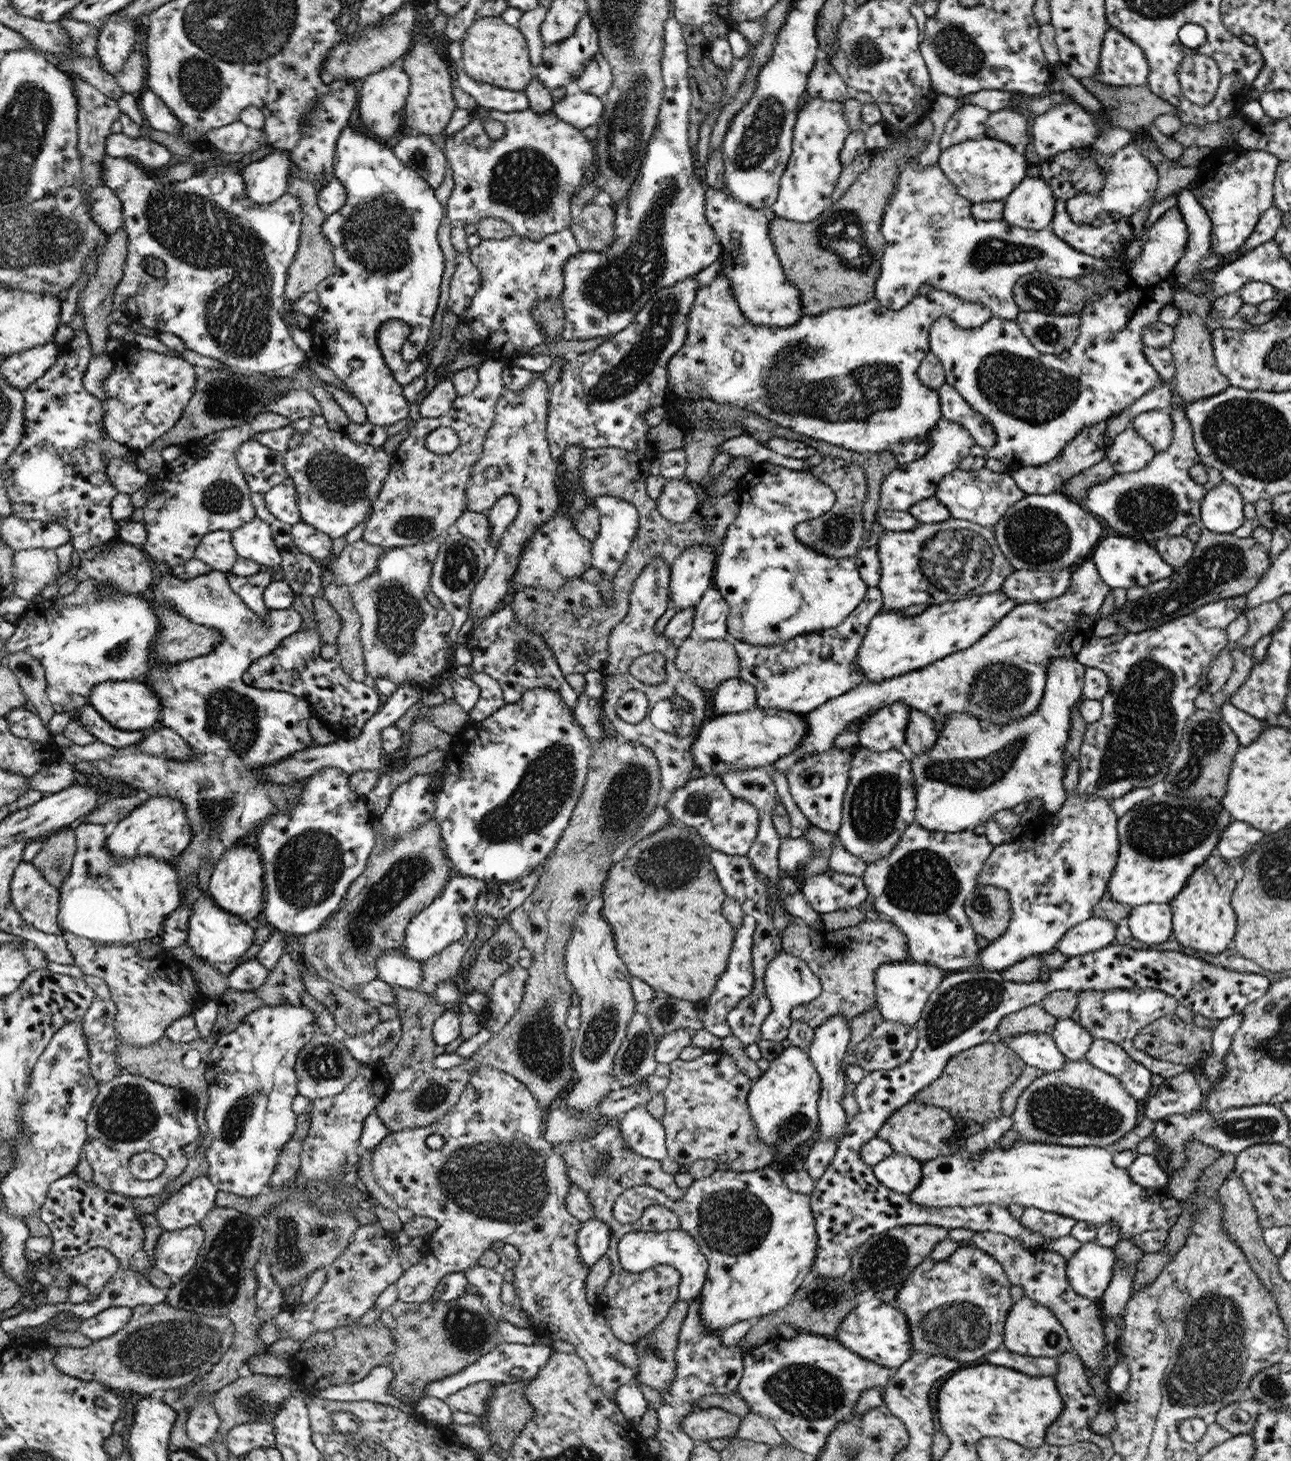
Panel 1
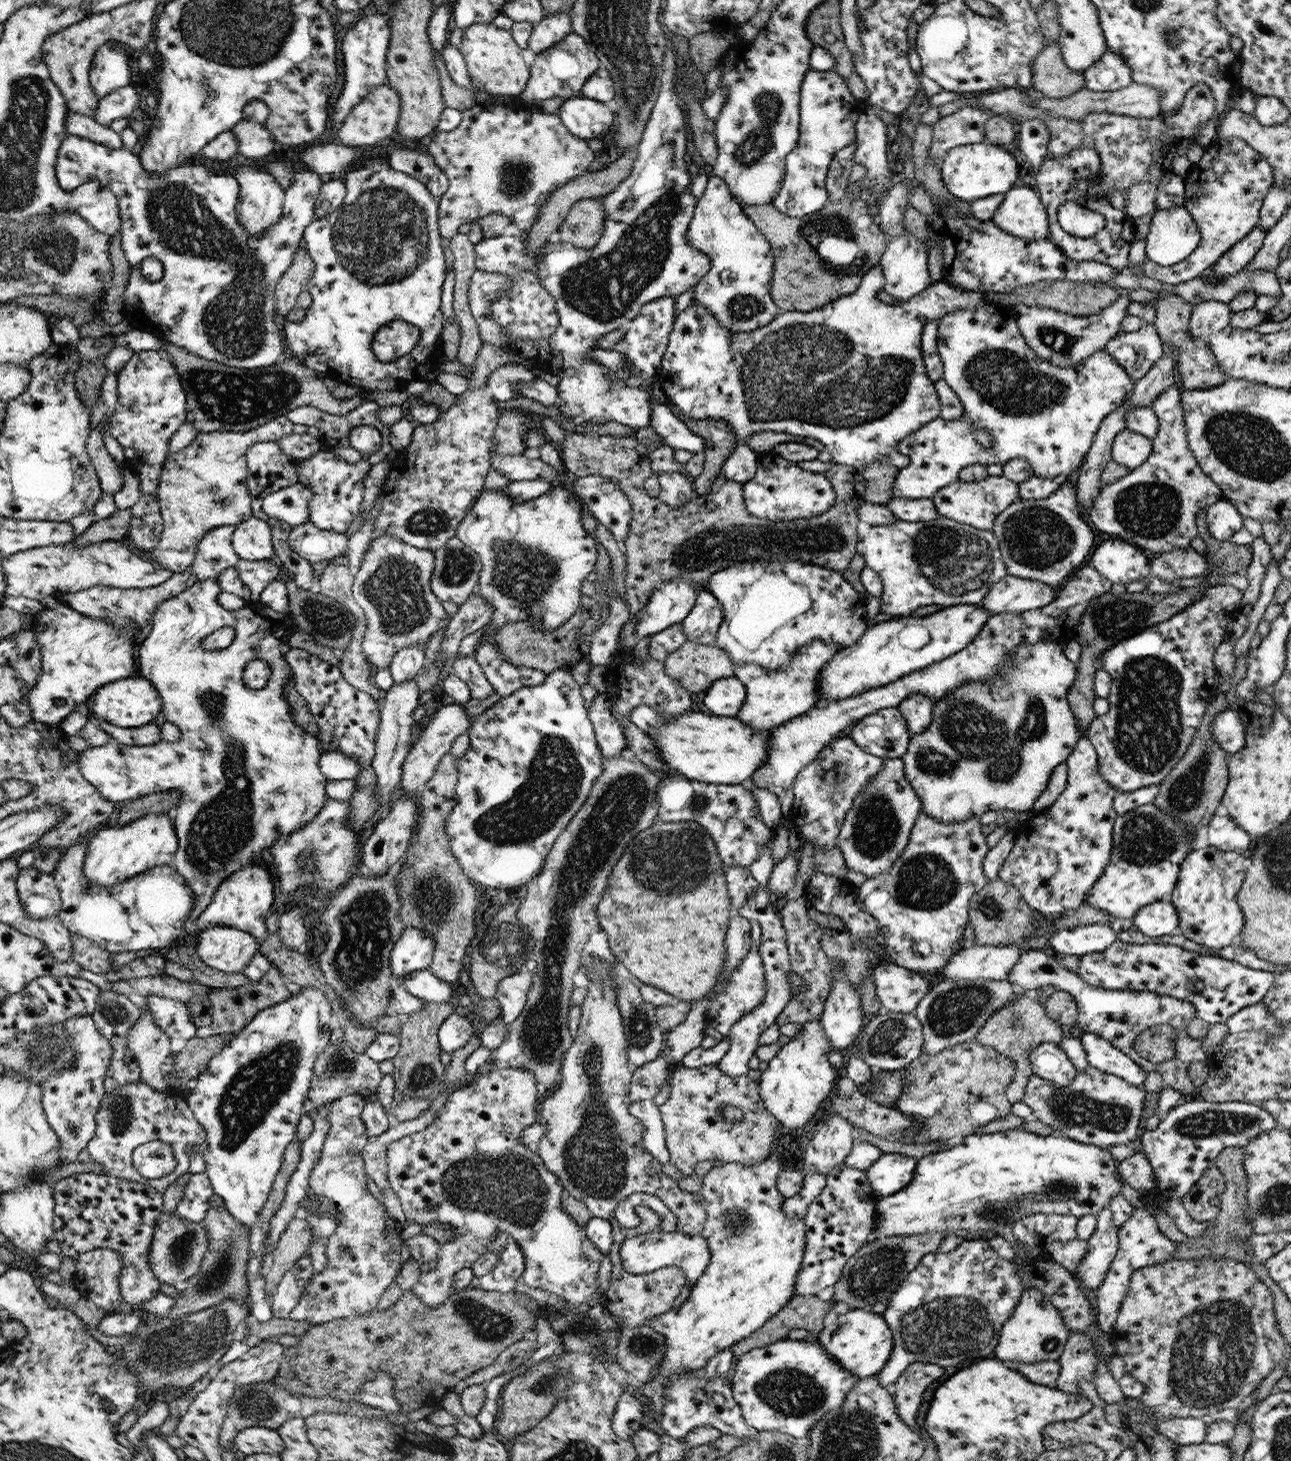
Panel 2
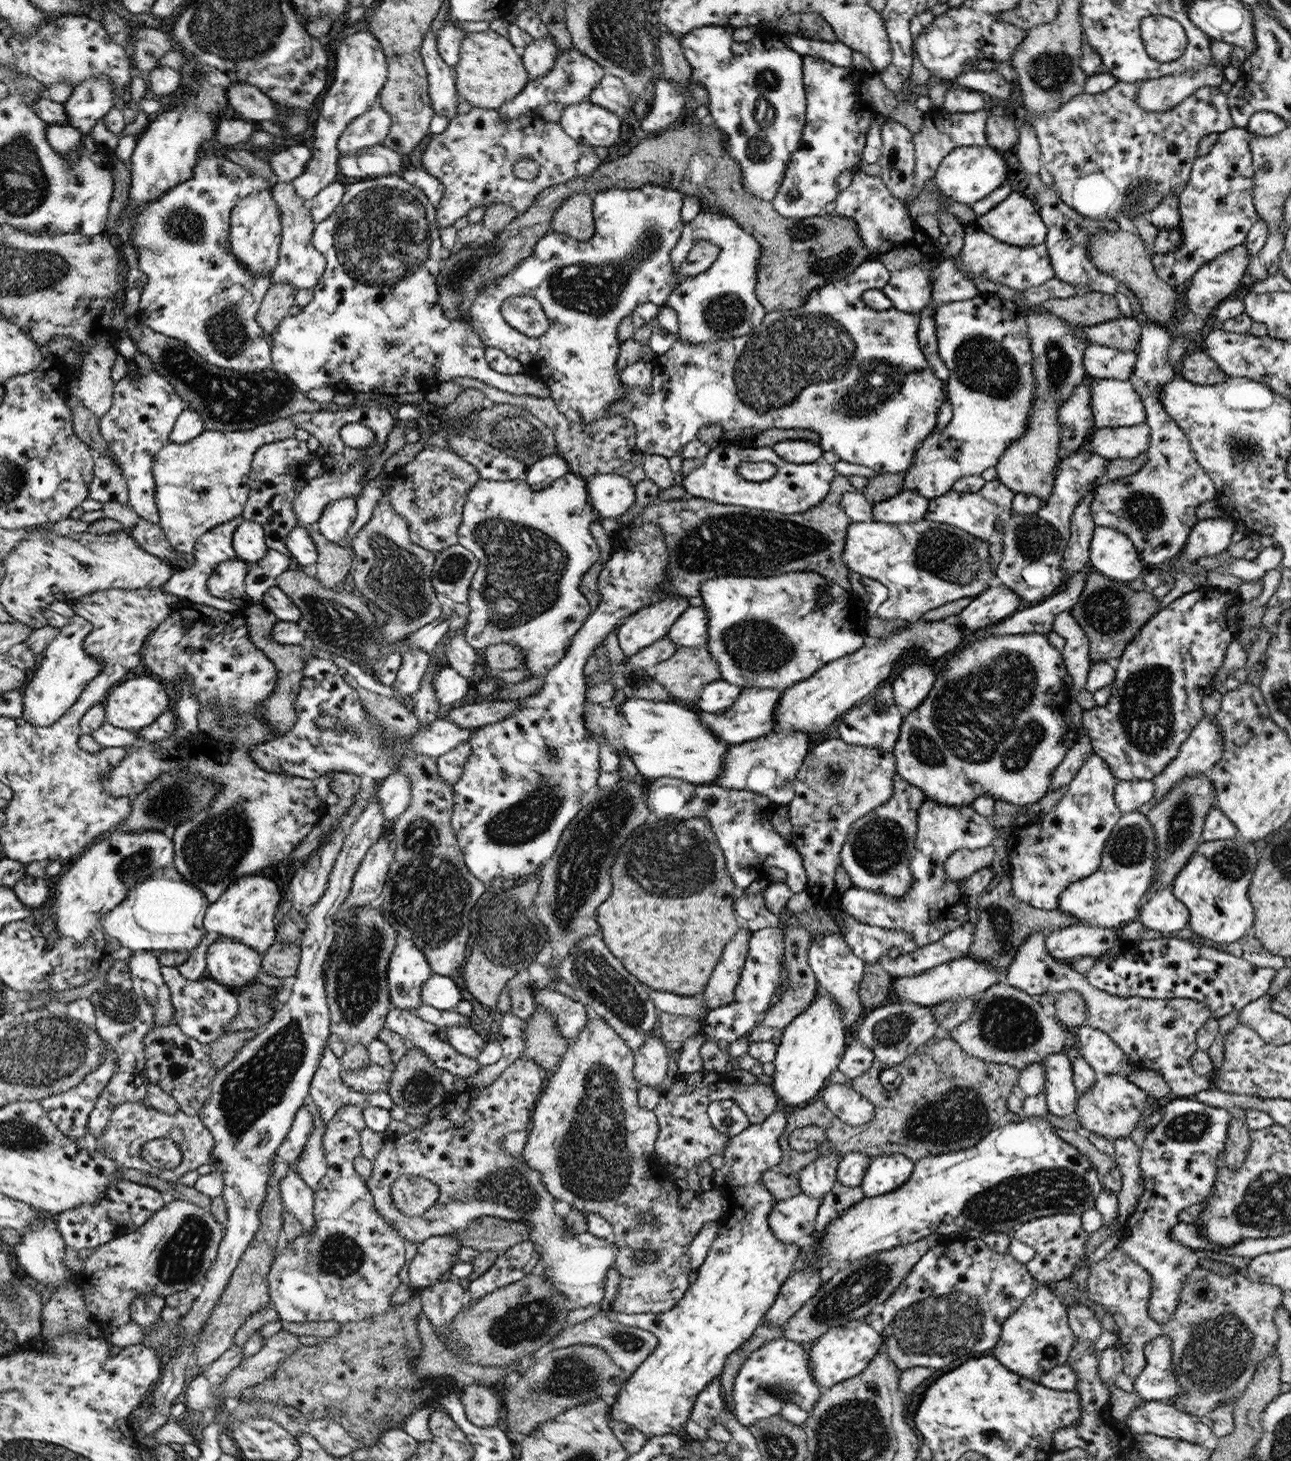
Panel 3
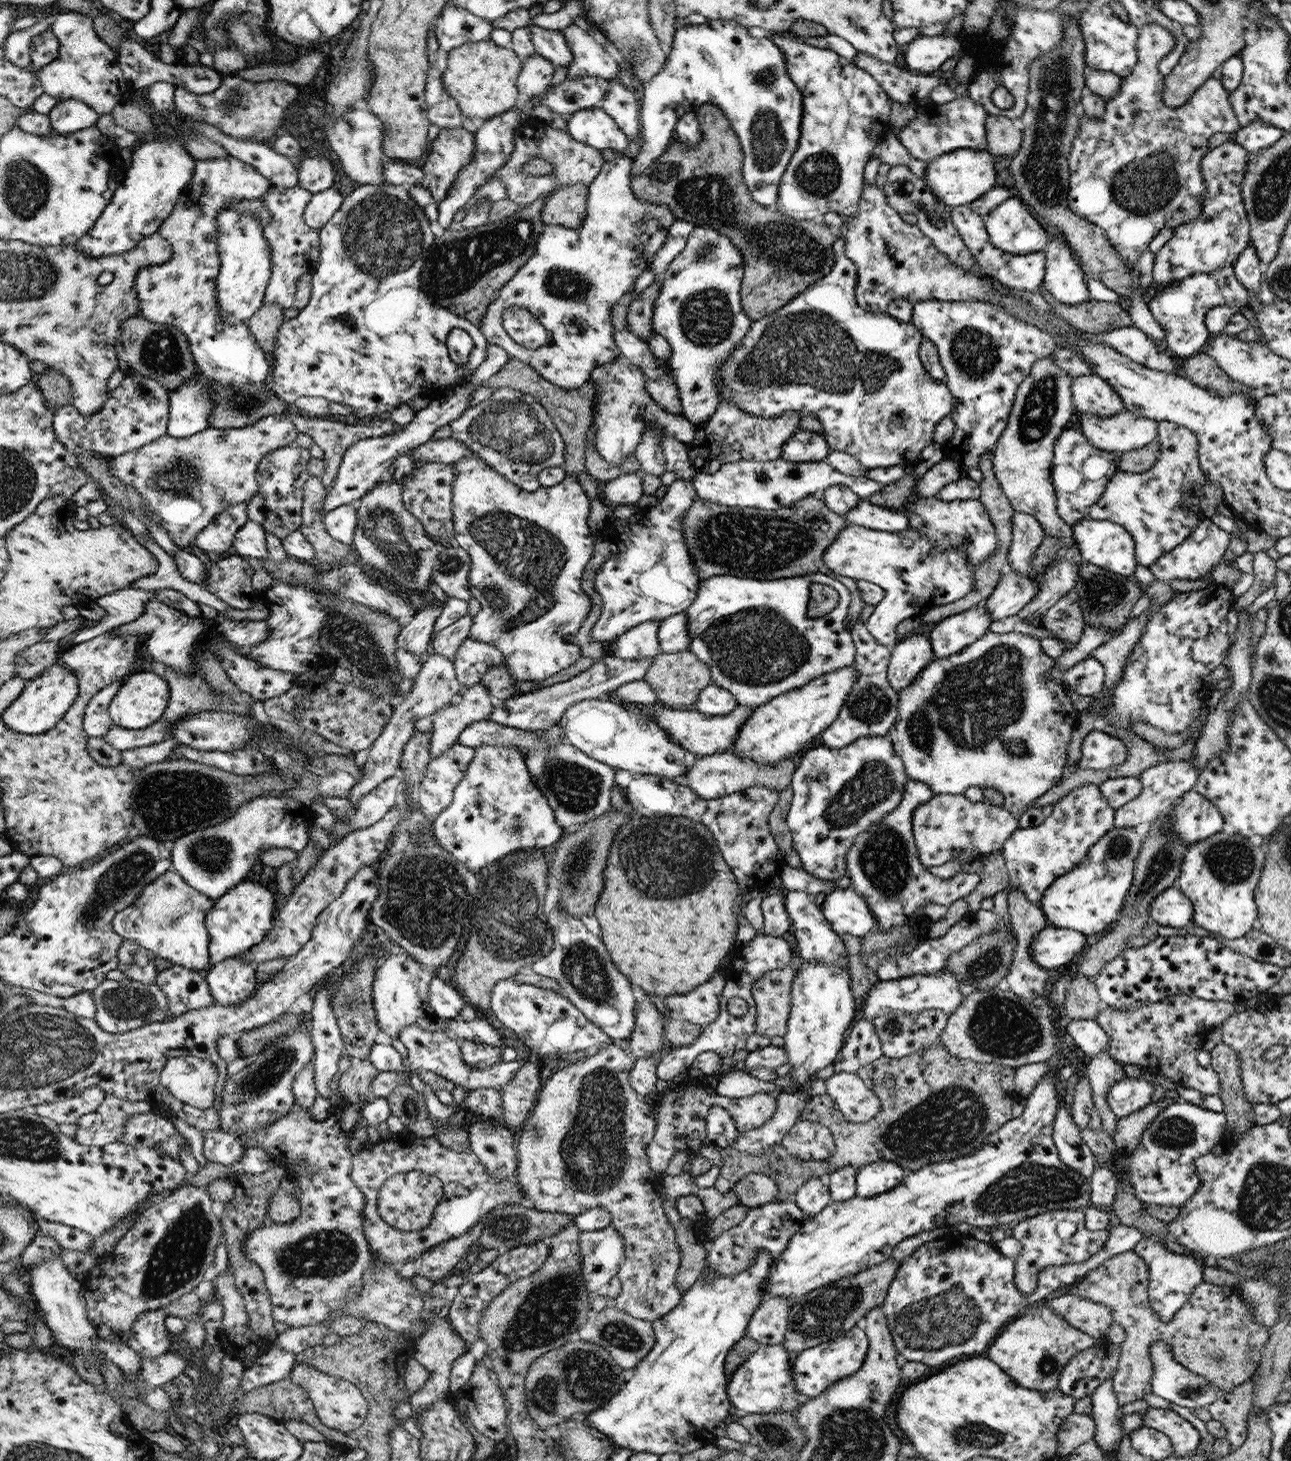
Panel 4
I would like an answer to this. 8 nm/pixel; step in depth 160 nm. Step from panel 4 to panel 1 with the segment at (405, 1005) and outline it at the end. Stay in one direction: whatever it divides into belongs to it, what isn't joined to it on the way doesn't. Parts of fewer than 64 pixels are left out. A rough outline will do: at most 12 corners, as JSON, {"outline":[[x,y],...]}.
{"outline":[[541,865],[514,882],[451,876],[409,923],[399,949],[422,963],[530,898]]}

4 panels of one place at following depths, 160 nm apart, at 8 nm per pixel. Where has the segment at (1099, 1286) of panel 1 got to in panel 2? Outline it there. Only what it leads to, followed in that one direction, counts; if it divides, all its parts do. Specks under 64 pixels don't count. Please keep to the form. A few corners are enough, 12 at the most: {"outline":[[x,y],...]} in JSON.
{"outline":[[1111,1208],[1097,1214],[1077,1273],[1080,1288],[1096,1289],[1119,1249]]}

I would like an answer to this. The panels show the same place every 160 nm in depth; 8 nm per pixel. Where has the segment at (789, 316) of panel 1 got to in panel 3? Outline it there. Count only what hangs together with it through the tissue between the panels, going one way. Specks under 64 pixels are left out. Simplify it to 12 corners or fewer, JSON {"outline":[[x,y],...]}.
{"outline":[[701,209],[682,229],[674,270],[697,240],[720,246],[667,306],[678,336],[702,344],[749,334],[761,245],[738,222]]}

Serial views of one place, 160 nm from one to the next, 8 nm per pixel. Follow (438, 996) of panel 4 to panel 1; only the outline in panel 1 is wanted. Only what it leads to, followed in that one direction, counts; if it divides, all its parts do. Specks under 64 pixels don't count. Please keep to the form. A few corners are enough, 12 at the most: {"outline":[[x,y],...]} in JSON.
{"outline":[[399,948],[379,956],[378,979],[416,991],[421,963]]}

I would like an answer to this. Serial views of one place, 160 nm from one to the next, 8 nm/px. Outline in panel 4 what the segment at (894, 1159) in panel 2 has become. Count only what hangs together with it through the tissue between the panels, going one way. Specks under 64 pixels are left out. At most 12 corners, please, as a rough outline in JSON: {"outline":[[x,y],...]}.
{"outline":[[892,1160],[861,1167],[855,1196],[892,1191],[908,1172]]}

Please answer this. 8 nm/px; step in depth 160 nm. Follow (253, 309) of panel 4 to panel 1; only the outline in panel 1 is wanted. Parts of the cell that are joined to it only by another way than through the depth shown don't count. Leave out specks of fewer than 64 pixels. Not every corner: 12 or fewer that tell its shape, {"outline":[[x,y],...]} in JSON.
{"outline":[[273,149],[240,173],[249,199],[272,205],[289,190],[290,151]]}

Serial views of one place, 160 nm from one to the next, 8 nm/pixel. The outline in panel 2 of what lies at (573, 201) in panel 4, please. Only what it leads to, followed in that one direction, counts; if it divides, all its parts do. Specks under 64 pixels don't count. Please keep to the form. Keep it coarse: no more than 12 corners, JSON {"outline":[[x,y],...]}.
{"outline":[[600,198],[573,205],[555,236],[591,249],[604,234]]}

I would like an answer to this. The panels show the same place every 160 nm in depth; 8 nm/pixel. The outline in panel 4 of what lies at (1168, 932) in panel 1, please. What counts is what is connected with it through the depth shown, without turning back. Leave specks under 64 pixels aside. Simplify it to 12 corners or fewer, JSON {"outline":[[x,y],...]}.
{"outline":[[1175,885],[1150,905],[1152,922],[1184,928],[1193,904]]}

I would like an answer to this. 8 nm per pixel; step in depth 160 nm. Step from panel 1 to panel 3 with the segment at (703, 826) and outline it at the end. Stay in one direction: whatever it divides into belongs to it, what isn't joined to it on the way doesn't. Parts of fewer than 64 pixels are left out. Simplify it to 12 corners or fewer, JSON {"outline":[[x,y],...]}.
{"outline":[[645,780],[657,817],[710,822],[735,885],[807,889],[775,805],[743,788]]}

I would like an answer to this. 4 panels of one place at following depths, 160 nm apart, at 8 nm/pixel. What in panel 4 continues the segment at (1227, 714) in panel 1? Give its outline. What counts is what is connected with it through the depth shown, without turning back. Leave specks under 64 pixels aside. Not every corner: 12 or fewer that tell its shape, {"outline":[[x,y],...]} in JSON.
{"outline":[[1195,760],[1141,772],[1141,793],[1117,808],[1114,829],[1152,822],[1196,789]]}

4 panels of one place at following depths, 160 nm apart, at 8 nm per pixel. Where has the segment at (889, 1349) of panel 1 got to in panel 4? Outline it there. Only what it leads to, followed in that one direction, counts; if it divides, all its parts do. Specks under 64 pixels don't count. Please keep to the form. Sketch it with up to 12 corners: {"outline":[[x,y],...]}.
{"outline":[[861,1325],[793,1356],[805,1400],[817,1398],[865,1364]]}

